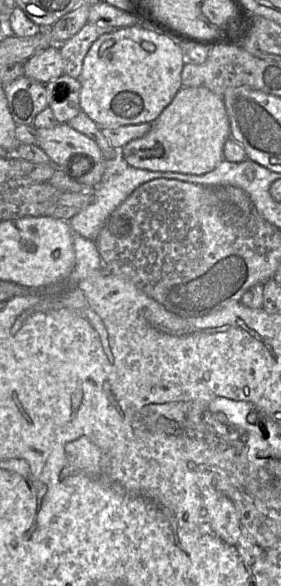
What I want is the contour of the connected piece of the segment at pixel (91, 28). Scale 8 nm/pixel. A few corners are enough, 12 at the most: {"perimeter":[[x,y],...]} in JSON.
{"perimeter":[[87,22],[59,45],[64,74],[78,79],[92,44],[115,29]]}

